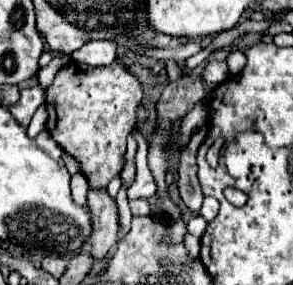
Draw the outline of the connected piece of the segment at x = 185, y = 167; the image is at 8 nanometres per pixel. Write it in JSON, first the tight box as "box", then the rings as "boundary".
{"box":[178,126,208,212],"boundary":[[[202,126],[198,130],[198,134],[192,136],[190,144],[184,148],[182,156],[180,156],[180,166],[178,166],[178,190],[180,190],[180,196],[184,200],[184,204],[198,212],[200,206],[202,206],[202,190],[200,190],[200,184],[198,184],[198,178],[196,178],[196,150],[200,148],[202,140],[206,138],[206,132],[208,128]]]}

